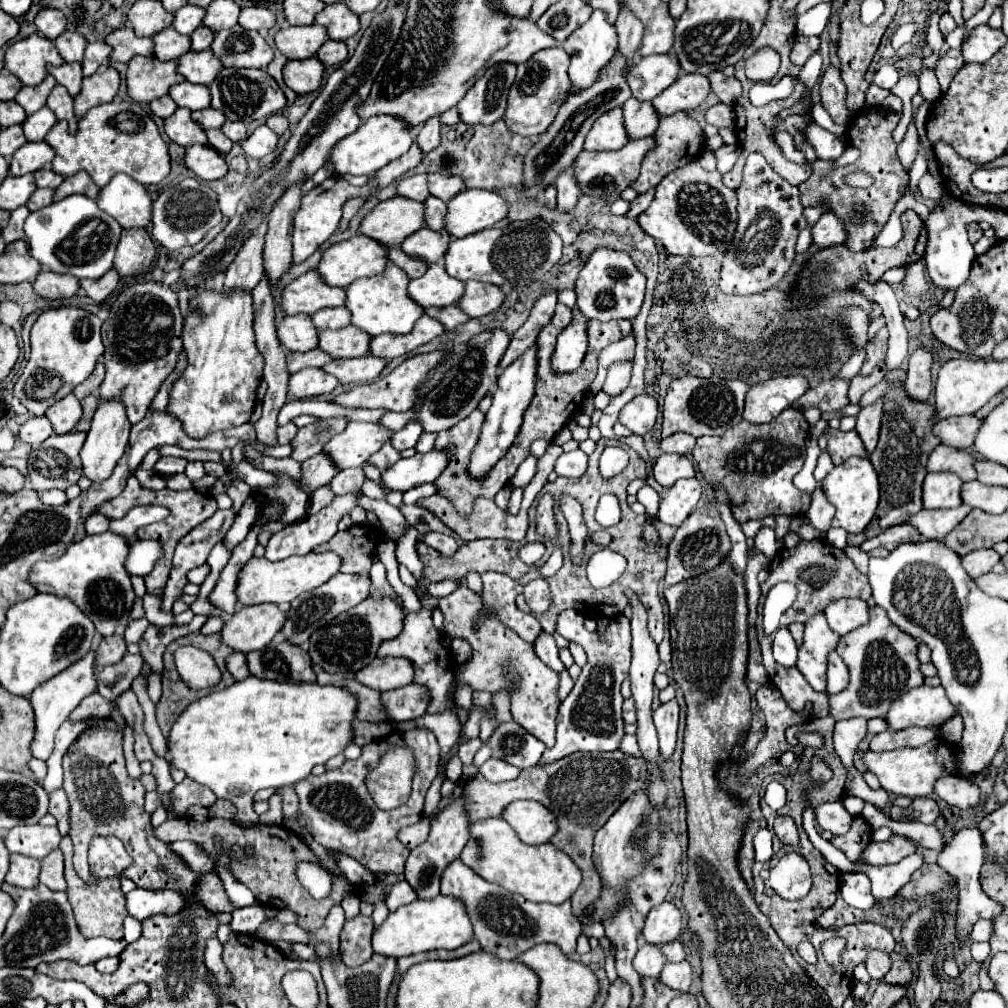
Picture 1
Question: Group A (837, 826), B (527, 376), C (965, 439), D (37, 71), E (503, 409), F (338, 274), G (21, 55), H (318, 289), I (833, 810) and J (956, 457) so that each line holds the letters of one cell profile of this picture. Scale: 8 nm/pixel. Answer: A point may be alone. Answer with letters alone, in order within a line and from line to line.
A I
B E
C
D G
F
H
J

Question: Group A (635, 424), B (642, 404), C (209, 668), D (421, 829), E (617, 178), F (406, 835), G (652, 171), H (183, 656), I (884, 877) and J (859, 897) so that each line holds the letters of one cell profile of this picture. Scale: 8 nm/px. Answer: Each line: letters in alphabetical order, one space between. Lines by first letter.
A B
C H
D F
E
G
I
J

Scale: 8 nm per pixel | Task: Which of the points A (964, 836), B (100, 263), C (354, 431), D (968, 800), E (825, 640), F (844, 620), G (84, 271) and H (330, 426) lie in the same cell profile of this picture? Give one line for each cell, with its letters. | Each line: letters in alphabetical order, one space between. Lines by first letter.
A
B G
C
D
E
F
H

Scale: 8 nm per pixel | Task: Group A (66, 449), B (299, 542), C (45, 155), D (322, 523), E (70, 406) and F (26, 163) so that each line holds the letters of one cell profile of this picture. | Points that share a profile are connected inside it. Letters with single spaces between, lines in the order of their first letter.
A
B D
C F
E

